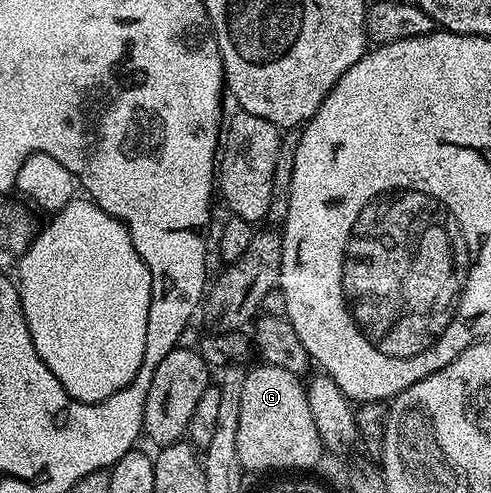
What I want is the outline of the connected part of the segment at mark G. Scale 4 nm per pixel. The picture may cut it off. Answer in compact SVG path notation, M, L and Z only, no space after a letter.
M266 363L248 370L241 393L238 457L244 470L269 471L272 467L313 467L321 459L323 444L300 376Z

